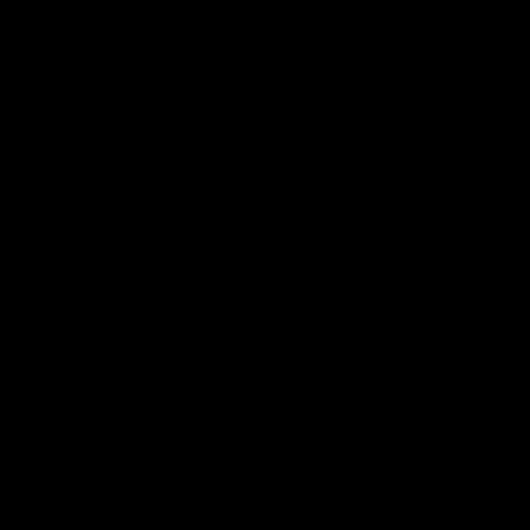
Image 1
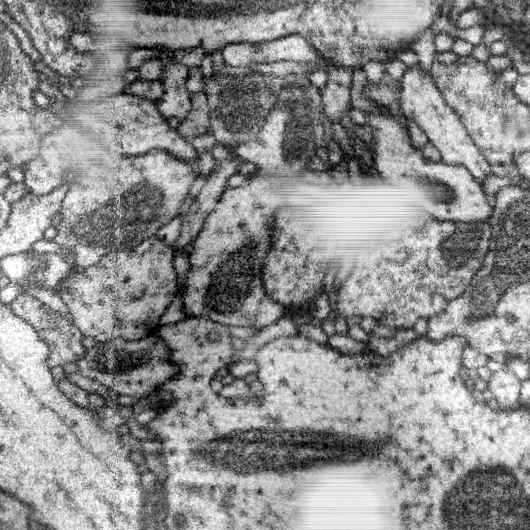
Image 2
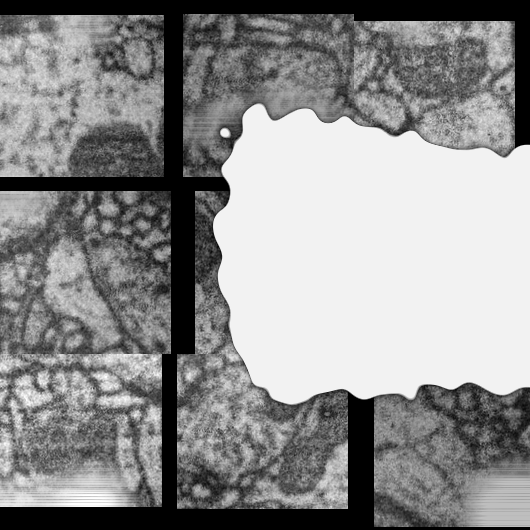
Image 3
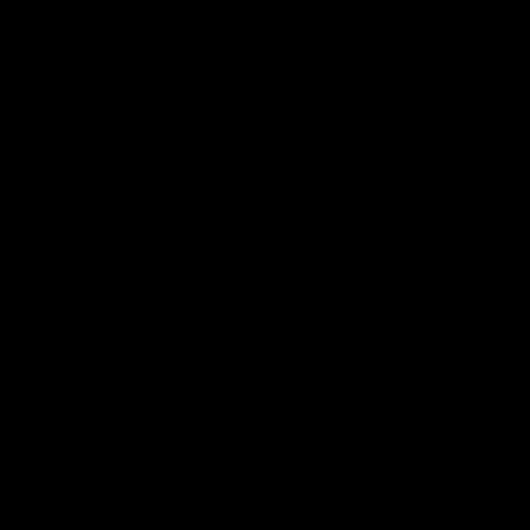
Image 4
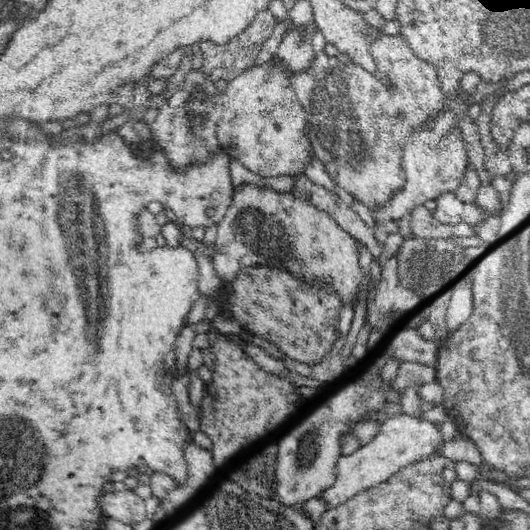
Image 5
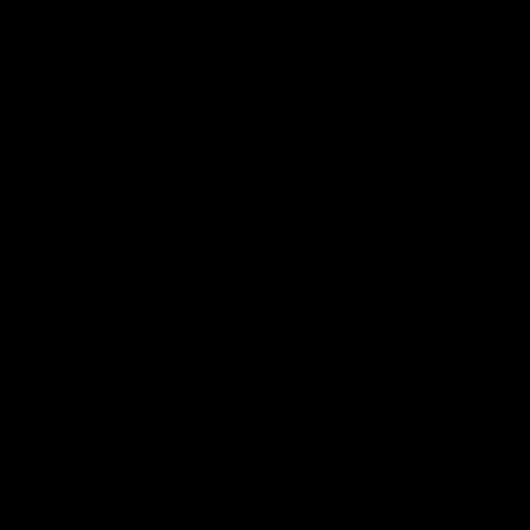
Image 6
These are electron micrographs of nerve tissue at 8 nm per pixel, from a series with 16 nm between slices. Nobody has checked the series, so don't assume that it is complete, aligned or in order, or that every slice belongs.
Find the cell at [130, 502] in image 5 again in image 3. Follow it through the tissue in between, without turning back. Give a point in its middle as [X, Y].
[139, 54]

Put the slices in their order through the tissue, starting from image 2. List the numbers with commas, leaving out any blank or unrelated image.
2, 5, 3

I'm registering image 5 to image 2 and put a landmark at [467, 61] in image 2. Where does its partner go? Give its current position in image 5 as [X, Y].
[445, 495]

